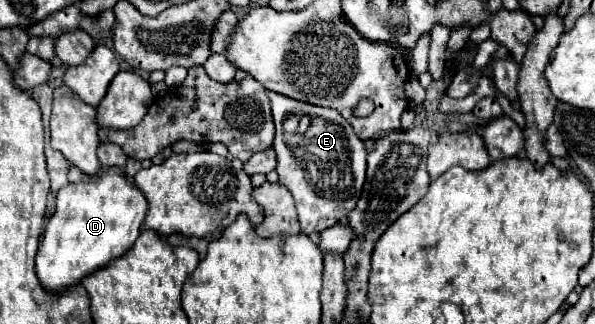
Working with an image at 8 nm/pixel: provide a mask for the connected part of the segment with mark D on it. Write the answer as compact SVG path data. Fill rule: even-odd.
M101 168L97 178L81 180L77 184L67 184L61 190L57 190L57 202L55 212L51 214L45 234L37 252L37 276L45 290L49 292L61 292L69 286L79 284L87 274L103 268L105 264L117 260L123 256L137 236L143 230L143 220L147 214L147 200L141 194L141 190L133 184L133 180L127 178L127 174L121 172L121 168Z

